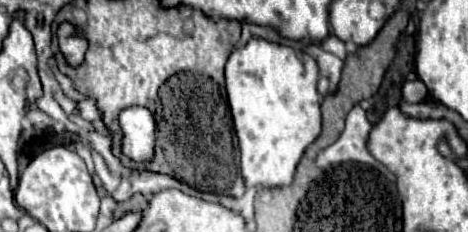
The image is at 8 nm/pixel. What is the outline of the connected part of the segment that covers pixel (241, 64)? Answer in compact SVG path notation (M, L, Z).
M254 38L230 54L226 62L226 94L238 136L240 174L246 188L280 188L292 184L304 150L320 134L320 98L316 90L318 76L318 64L308 54L266 42L262 38Z

